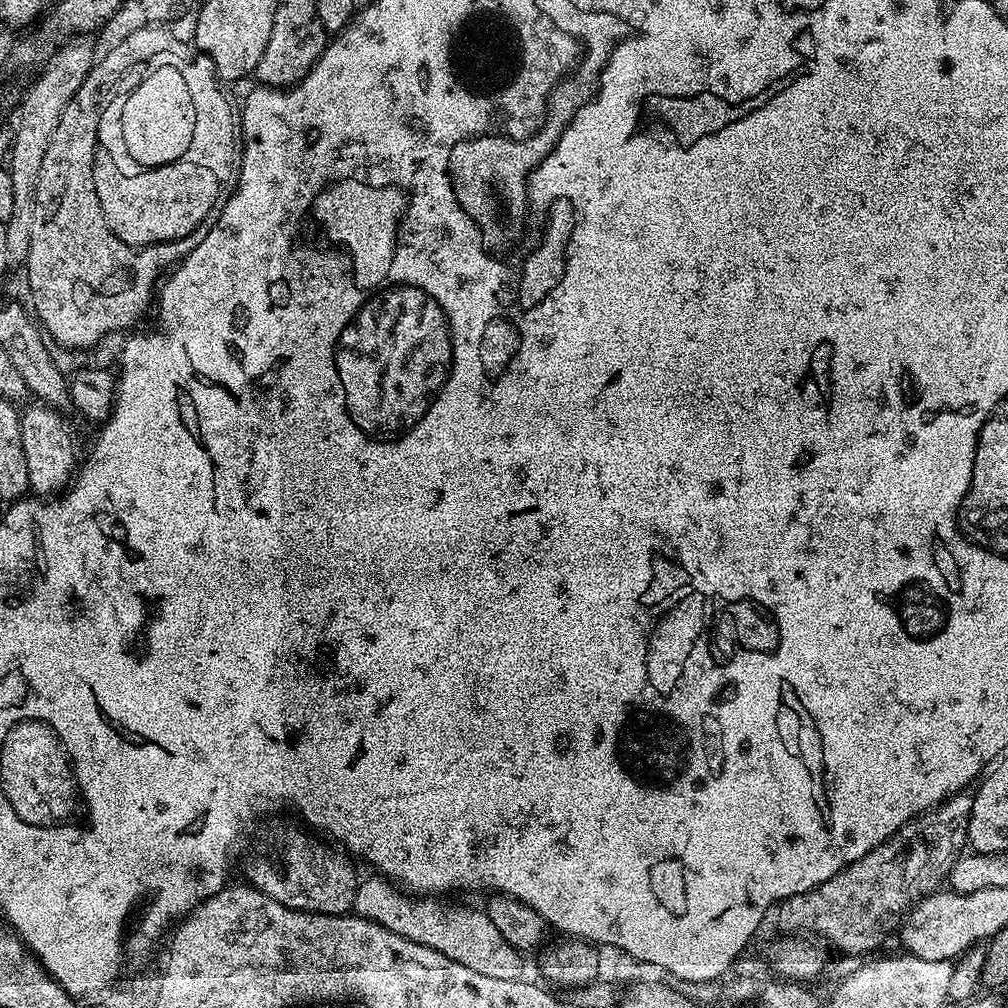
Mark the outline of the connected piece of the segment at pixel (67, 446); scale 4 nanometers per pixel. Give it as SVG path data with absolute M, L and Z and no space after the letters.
M32 402L28 409L20 412L22 450L26 450L30 489L40 498L52 498L63 493L72 483L78 467L78 455L72 449L72 436L64 419L60 412L43 402Z

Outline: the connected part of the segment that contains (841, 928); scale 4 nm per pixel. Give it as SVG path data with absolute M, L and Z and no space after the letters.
M967 791L956 793L955 796L950 796L948 799L943 800L942 803L931 808L929 812L921 812L919 816L915 816L910 822L906 822L901 828L895 832L886 842L882 842L878 846L874 846L874 850L870 850L870 854L866 854L862 858L858 858L858 862L848 865L843 872L834 874L834 878L830 878L826 882L822 882L814 890L809 892L803 892L797 896L791 896L785 900L779 901L774 908L774 916L776 912L776 924L781 928L781 933L784 934L808 934L804 932L813 932L816 936L821 936L825 940L823 943L827 945L829 949L837 948L840 952L845 952L845 957L860 956L863 952L872 952L888 935L897 931L898 925L903 921L904 917L911 912L916 903L924 897L929 896L932 892L937 891L947 881L950 870L953 866L960 861L960 857L965 855L966 845L968 844L968 819L972 813L972 796Z

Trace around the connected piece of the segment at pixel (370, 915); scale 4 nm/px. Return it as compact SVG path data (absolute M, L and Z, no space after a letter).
M372 874L369 880L361 879L357 883L352 907L355 915L378 922L386 926L386 930L402 934L402 938L430 946L430 950L438 950L438 954L446 954L446 958L462 962L462 966L475 970L477 974L486 974L489 978L525 979L525 953L510 946L510 942L498 934L498 926L490 922L487 911L475 912L472 908L463 908L460 904L443 904L440 900L443 899L413 898L401 891L393 881Z

